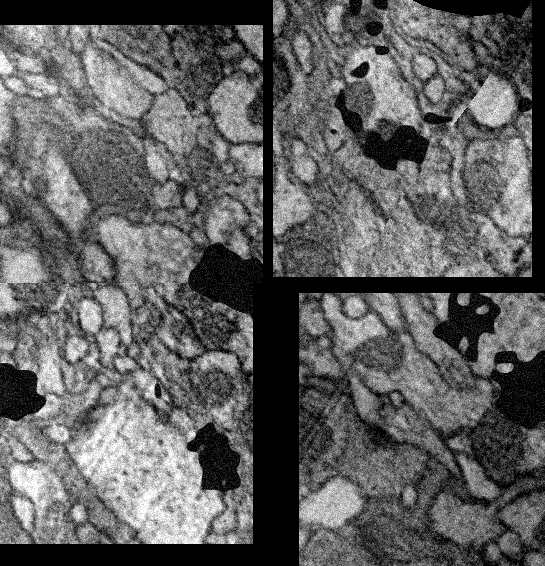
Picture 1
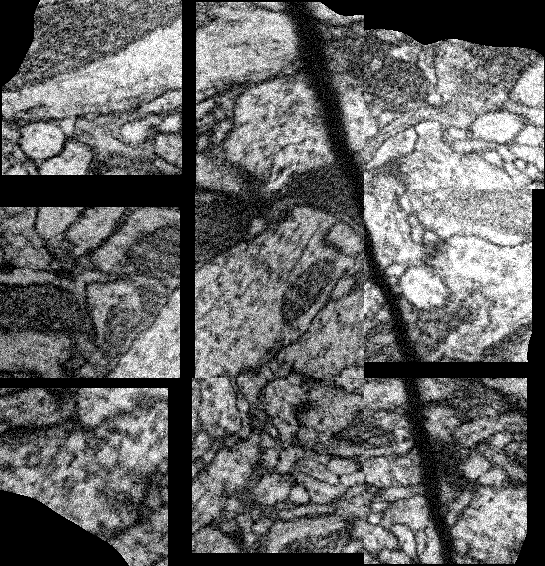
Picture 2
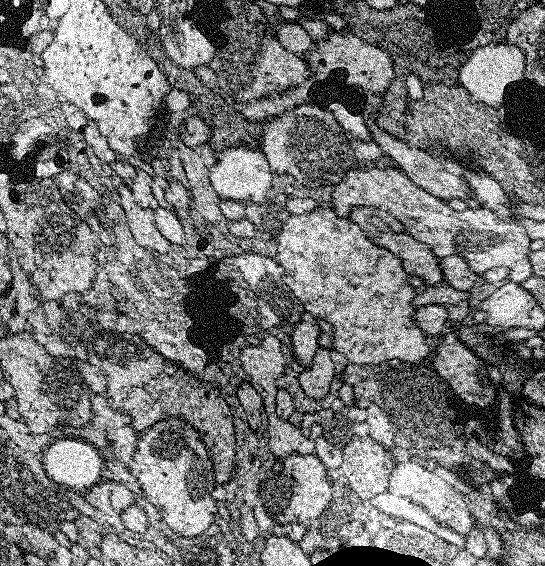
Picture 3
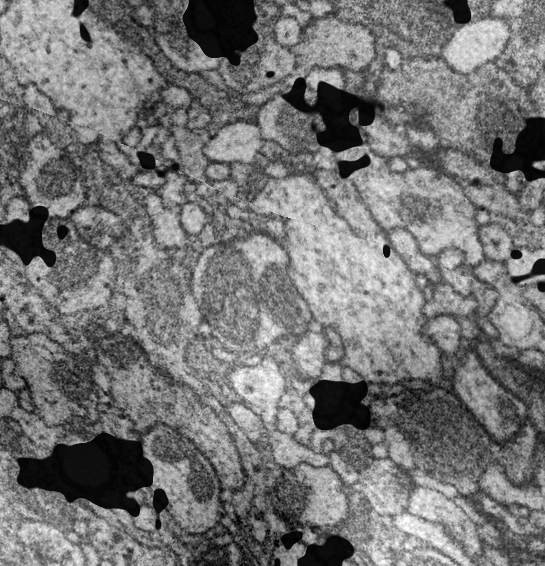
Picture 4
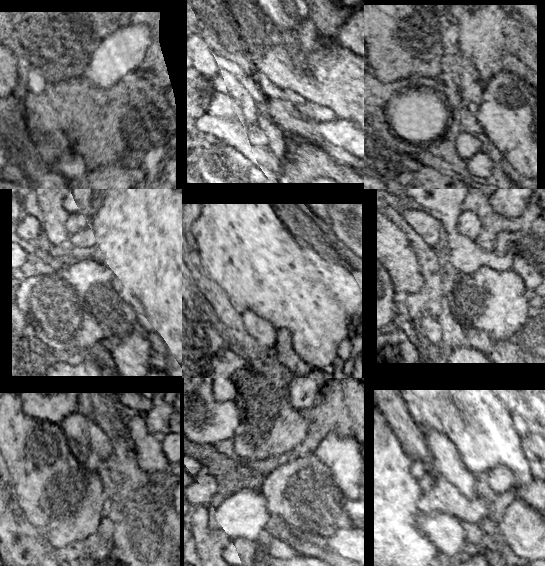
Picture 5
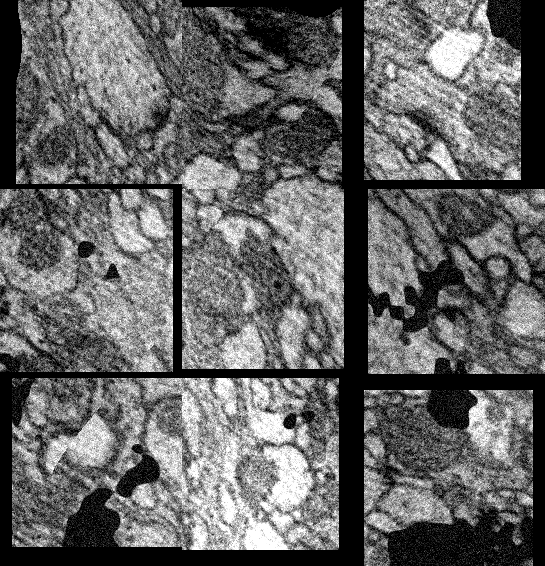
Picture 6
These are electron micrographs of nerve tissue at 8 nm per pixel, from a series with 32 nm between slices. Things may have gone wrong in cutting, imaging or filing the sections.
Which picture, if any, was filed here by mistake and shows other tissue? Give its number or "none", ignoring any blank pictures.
2

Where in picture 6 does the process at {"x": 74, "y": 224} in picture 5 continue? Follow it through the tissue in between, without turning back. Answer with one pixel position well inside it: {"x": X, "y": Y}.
{"x": 205, "y": 197}

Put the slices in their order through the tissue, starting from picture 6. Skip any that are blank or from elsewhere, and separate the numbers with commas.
6, 1, 3, 4, 5

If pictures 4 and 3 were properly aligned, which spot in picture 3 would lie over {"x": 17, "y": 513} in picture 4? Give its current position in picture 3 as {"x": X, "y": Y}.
{"x": 2, "y": 511}

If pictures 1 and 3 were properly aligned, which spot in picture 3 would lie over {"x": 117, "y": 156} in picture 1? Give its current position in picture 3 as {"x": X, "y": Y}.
{"x": 416, "y": 423}

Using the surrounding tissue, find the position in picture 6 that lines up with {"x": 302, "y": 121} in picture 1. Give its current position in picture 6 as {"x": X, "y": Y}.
{"x": 226, "y": 433}

